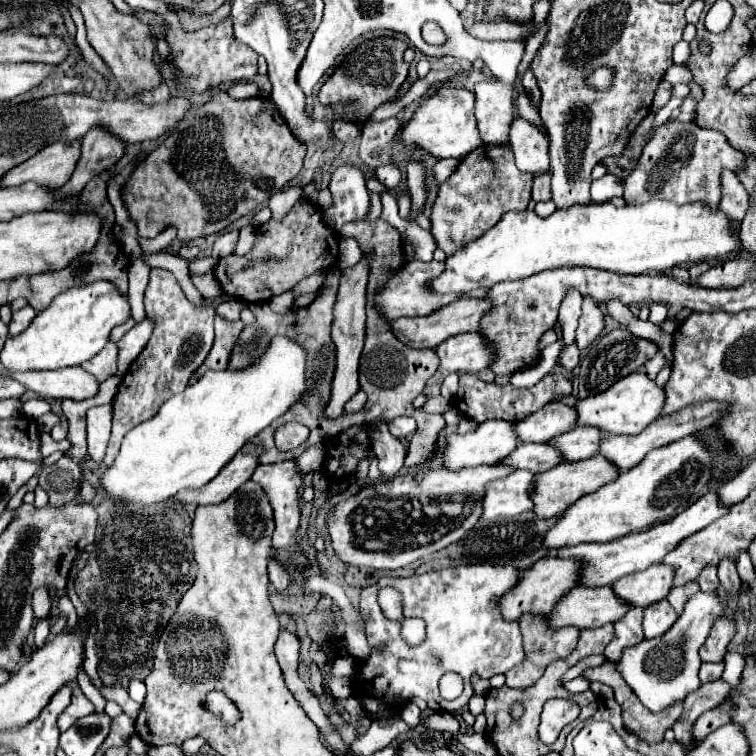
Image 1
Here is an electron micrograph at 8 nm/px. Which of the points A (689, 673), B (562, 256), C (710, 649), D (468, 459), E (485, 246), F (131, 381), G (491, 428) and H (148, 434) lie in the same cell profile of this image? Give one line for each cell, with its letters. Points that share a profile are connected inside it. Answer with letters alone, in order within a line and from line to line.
A
B E
C
D G
F
H

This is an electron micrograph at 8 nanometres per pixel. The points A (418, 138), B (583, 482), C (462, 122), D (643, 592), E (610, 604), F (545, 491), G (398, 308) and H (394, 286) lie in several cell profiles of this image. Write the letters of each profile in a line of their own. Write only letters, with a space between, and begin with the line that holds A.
A C
B F
D
E
G H

